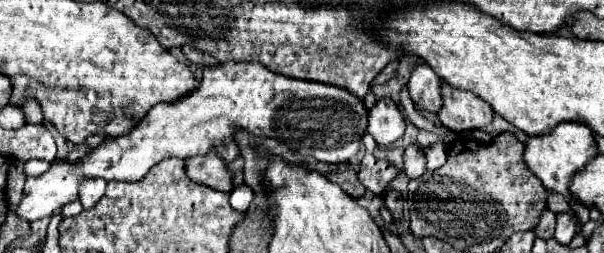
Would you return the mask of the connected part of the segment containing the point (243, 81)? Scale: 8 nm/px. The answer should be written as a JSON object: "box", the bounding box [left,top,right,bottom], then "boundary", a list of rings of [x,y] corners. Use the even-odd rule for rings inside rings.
{"box":[19,63,368,222],"boundary":[[[220,63],[218,67],[206,67],[198,89],[178,101],[154,105],[130,133],[104,137],[104,141],[82,159],[52,163],[44,175],[26,179],[19,213],[30,222],[52,217],[62,205],[80,199],[78,189],[84,181],[96,177],[106,181],[140,181],[152,165],[166,157],[186,159],[216,147],[222,159],[234,161],[238,157],[238,145],[232,135],[234,127],[242,127],[254,135],[274,137],[292,151],[318,161],[346,163],[362,145],[368,111],[364,101],[358,101],[358,97],[344,87],[276,75],[258,63]]]}

